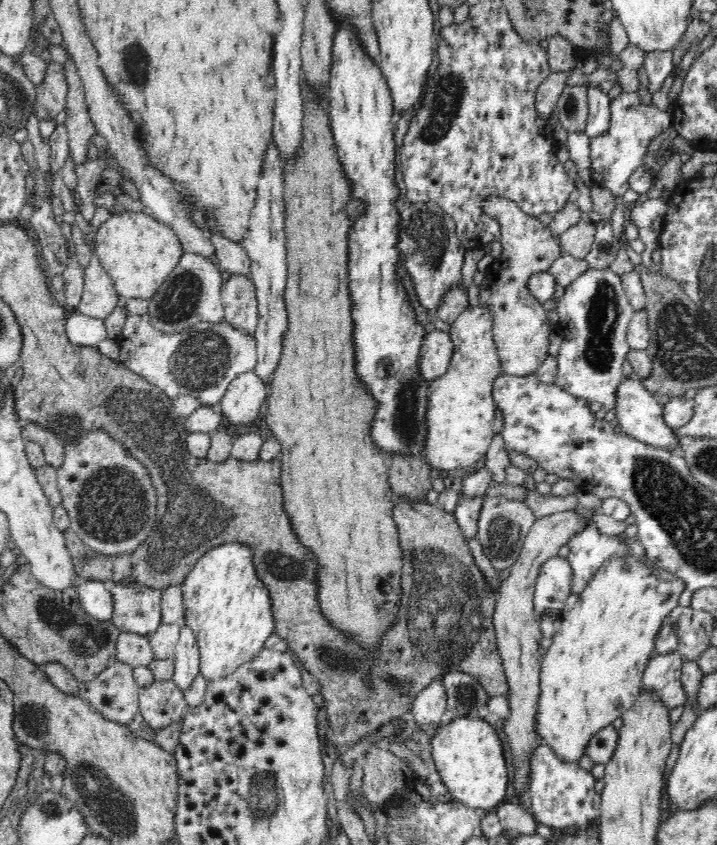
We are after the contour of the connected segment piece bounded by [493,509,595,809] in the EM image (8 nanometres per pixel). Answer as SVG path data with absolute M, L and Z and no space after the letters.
M573 509L536 520L524 540L518 560L511 567L510 576L501 582L495 597L493 626L507 680L507 700L510 708L509 717L503 721L503 730L512 754L515 800L525 809L529 802L530 758L536 746L543 744L542 738L536 733L536 712L540 700L540 662L544 658L545 651L540 648L542 640L540 618L533 607L535 584L542 566L550 558L559 556L558 550L568 545L569 541L585 528L587 520L590 521L594 514L595 512L591 511L590 514L583 516Z

